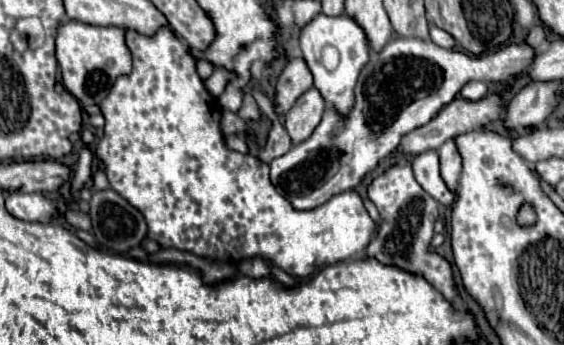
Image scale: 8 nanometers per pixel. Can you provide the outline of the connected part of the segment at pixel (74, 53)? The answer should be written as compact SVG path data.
M66 20L56 38L56 58L62 70L62 82L76 100L86 104L98 104L108 96L118 76L132 70L132 56L124 40L124 30L116 26L90 26L76 20Z

